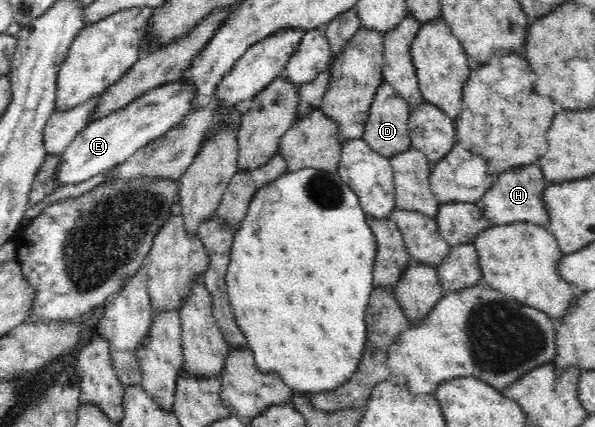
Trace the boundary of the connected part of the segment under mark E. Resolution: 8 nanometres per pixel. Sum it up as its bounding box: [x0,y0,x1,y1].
[56,81,194,186]

